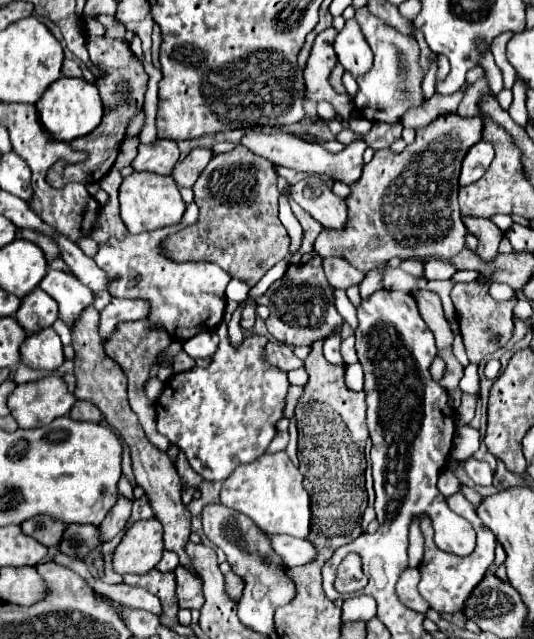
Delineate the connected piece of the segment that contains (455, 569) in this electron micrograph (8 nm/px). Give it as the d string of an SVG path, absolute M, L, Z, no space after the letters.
M460 492L452 494L446 498L448 508L456 514L462 514L476 530L478 534L478 542L476 548L470 556L456 556L456 554L448 554L444 550L440 550L434 544L434 532L432 532L432 520L424 514L420 520L420 530L424 536L424 558L418 566L420 570L420 582L418 582L418 592L420 596L430 604L432 610L440 612L440 614L456 614L464 610L464 602L468 600L468 594L472 594L472 590L482 582L484 574L488 572L490 564L494 562L494 548L496 548L496 536L482 526L480 518L474 512L474 504L470 504Z

